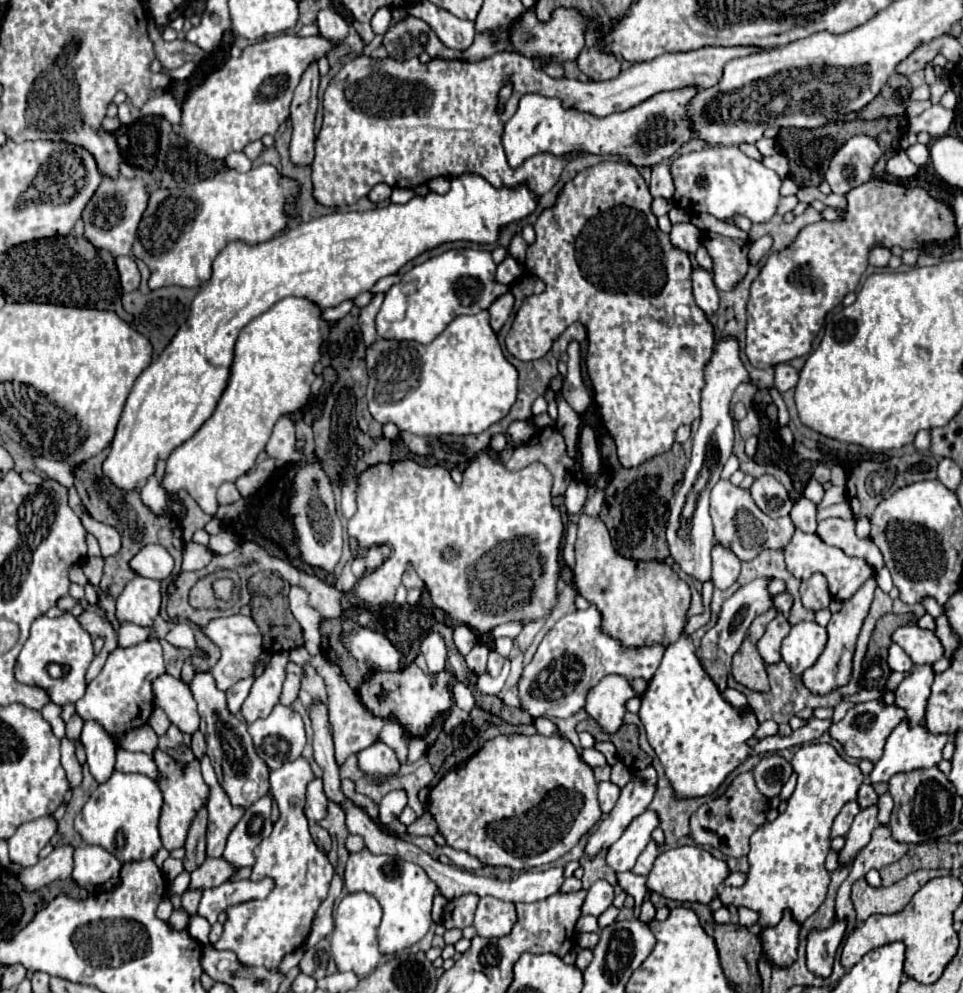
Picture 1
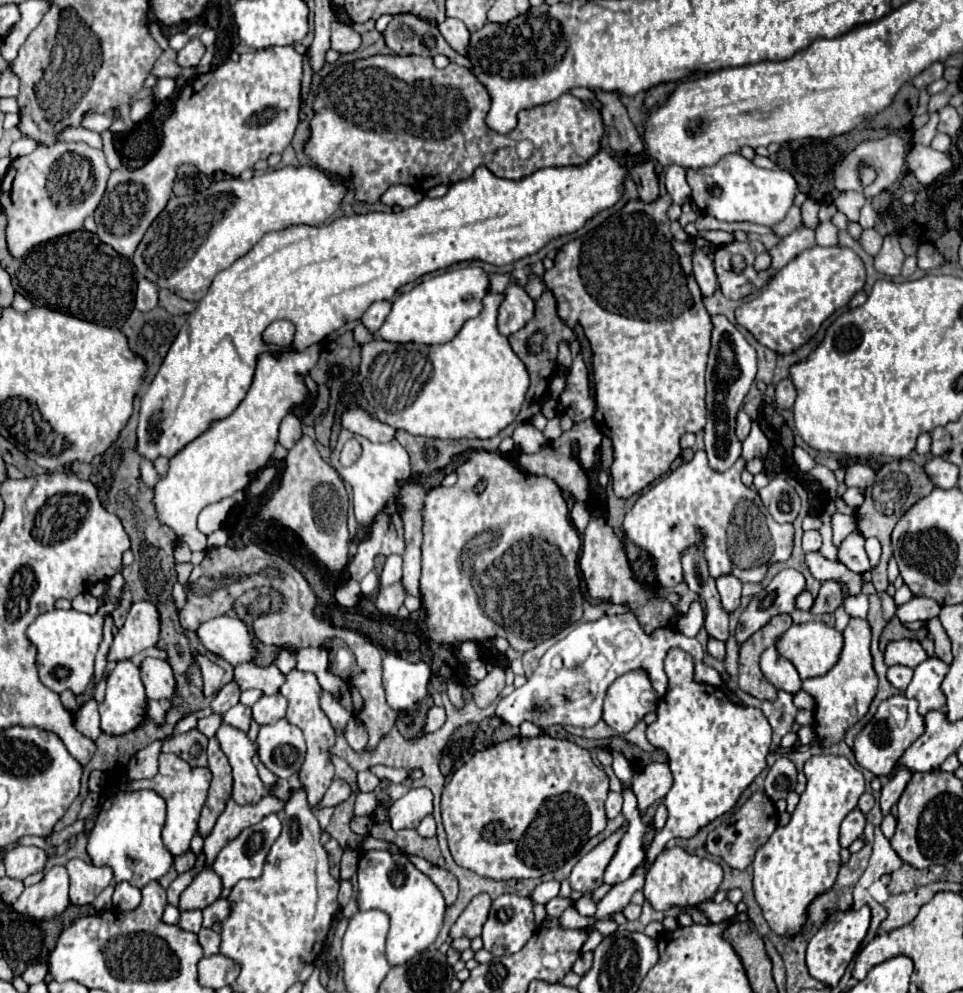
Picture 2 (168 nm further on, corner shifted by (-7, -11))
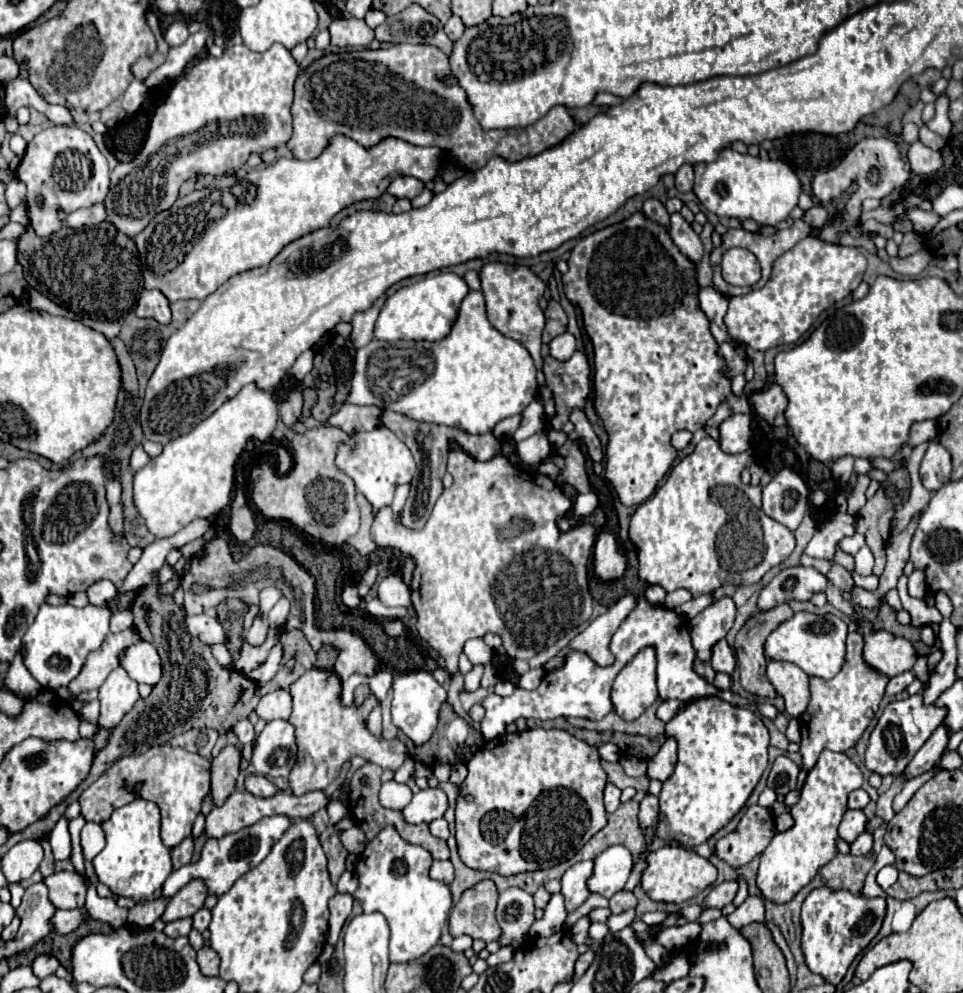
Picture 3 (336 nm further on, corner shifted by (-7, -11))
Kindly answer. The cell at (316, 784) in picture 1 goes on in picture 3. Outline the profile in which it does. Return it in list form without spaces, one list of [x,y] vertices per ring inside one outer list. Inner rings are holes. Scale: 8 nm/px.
[[[308,669],[294,683],[288,685],[288,691],[294,699],[294,711],[290,715],[290,723],[296,729],[296,765],[288,775],[288,783],[294,795],[304,795],[308,791],[320,791],[330,785],[338,775],[346,761],[352,755],[362,755],[382,769],[398,769],[408,757],[408,749],[400,739],[394,741],[378,741],[366,727],[366,719],[370,711],[378,705],[376,695],[364,699],[362,705],[342,705],[342,683],[336,671],[326,669]]]

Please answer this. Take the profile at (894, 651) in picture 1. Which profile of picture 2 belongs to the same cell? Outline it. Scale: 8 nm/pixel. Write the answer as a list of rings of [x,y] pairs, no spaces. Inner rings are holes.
[[[892,665],[892,667],[888,669],[888,681],[890,681],[896,689],[904,691],[904,689],[910,685],[910,681],[912,681],[912,669],[910,669],[910,667],[904,667],[904,665]]]

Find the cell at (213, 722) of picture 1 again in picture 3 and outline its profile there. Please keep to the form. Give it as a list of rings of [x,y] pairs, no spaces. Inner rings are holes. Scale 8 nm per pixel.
[[[250,775],[246,777],[246,791],[250,791],[256,797],[272,797],[278,793],[278,787],[268,777]]]

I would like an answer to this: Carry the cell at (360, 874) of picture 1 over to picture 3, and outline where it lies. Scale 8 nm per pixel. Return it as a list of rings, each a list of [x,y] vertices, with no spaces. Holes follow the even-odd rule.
[[[388,825],[358,855],[354,873],[358,875],[358,889],[354,899],[358,899],[364,911],[378,911],[386,917],[390,925],[390,961],[408,963],[422,957],[438,941],[440,933],[448,923],[452,909],[450,887],[444,881],[430,879],[428,871],[432,865],[432,855],[420,847],[404,841],[398,831]]]

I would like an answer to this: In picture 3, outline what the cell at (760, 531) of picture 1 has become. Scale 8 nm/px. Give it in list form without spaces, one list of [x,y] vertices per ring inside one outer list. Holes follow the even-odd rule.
[[[704,437],[696,449],[692,451],[692,455],[686,455],[672,471],[670,475],[666,477],[664,485],[660,485],[656,489],[656,493],[652,497],[648,497],[638,509],[636,513],[632,515],[632,521],[630,521],[630,539],[634,541],[638,553],[638,576],[644,581],[648,581],[650,585],[660,585],[664,587],[666,591],[674,591],[674,589],[688,589],[692,593],[692,597],[700,597],[704,593],[712,593],[714,589],[722,587],[722,585],[752,585],[752,583],[758,583],[762,579],[762,575],[766,571],[770,571],[772,567],[780,565],[784,559],[788,559],[788,555],[794,551],[794,533],[790,529],[784,529],[784,525],[780,525],[778,521],[772,521],[760,507],[760,487],[752,487],[752,485],[744,485],[740,481],[740,473],[744,467],[750,467],[754,461],[752,461],[752,453],[738,453],[738,455],[726,455],[720,445],[712,439],[712,437]]]

